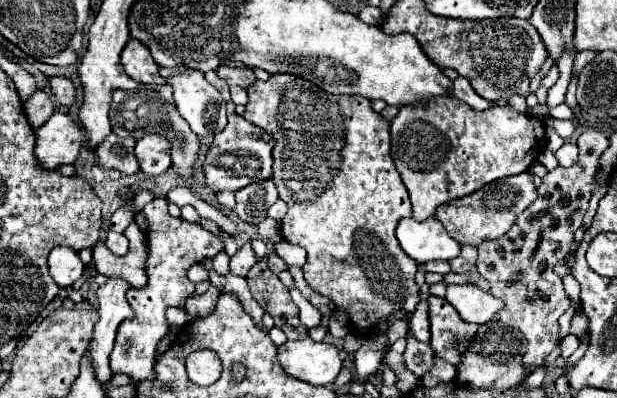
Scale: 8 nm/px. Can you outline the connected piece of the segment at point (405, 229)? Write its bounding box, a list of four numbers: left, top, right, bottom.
[396,217,460,263]

